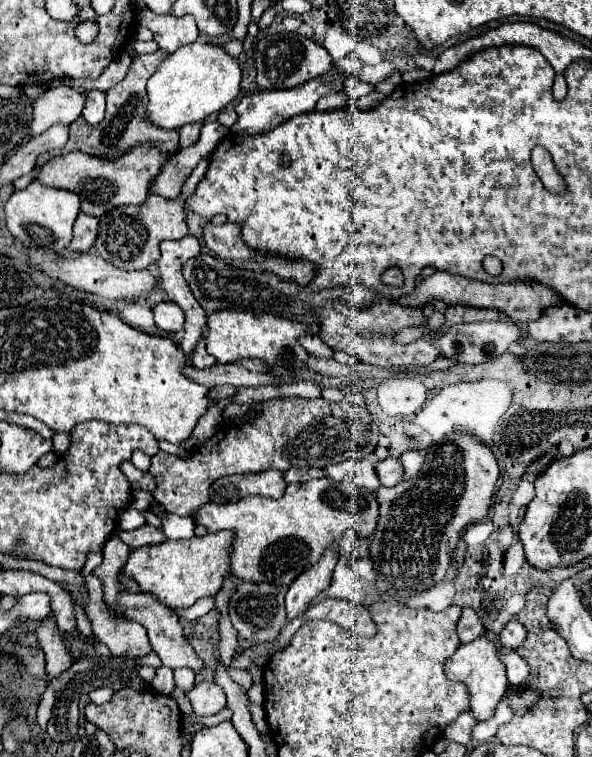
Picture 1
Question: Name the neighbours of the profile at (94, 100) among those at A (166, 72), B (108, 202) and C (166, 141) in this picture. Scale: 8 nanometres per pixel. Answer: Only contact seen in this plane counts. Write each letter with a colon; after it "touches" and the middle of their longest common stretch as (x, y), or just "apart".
A: apart
B: apart
C: touches (104, 116)

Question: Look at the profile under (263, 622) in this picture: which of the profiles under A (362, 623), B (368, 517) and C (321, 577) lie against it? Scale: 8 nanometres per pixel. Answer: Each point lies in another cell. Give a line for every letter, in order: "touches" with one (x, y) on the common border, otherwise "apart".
A: touches (282, 629)
B: touches (258, 583)
C: touches (285, 607)

